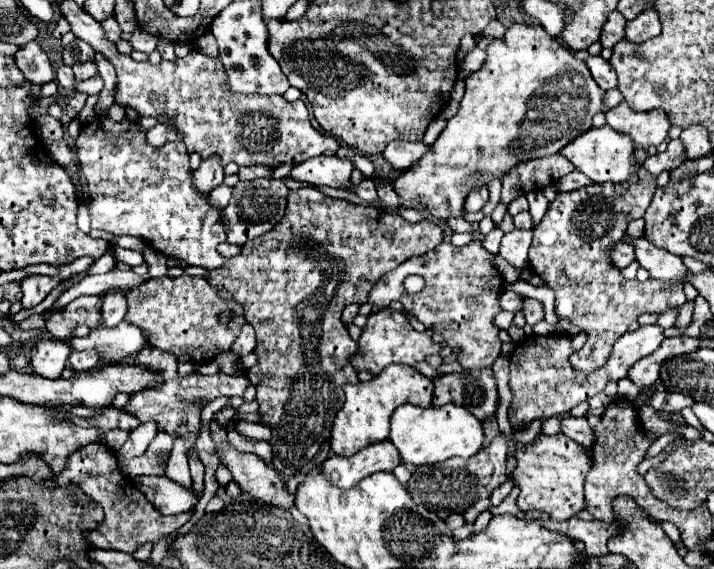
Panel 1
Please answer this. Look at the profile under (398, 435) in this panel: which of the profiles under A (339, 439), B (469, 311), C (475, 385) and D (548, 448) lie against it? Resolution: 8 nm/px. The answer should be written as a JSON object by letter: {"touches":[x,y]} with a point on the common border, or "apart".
{"A":{"touches":[400,405]},"B":"apart","C":{"touches":[467,411]},"D":"apart"}

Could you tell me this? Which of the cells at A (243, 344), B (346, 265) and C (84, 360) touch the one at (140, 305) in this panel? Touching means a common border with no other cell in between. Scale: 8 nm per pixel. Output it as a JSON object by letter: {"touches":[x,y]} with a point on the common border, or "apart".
{"A":{"touches":[237,336]},"B":{"touches":[228,296]},"C":"apart"}

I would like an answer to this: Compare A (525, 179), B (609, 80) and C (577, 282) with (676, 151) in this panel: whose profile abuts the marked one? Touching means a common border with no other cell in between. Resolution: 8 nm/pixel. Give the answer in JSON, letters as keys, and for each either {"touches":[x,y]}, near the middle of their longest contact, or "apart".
{"A":"apart","B":"apart","C":{"touches":[650,171]}}

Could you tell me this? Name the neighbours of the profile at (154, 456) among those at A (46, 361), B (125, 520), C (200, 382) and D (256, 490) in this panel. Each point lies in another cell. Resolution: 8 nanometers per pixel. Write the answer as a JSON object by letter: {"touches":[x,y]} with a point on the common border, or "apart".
{"A":"apart","B":{"touches":[122,473]},"C":{"touches":[166,432]},"D":"apart"}

